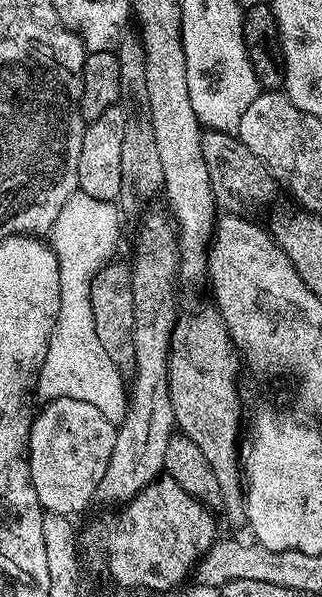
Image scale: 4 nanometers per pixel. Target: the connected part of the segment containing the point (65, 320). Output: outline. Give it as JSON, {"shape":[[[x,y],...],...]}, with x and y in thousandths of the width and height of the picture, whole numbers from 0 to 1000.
{"shape":[[[248,318],[227,323],[220,332],[183,352],[183,365],[171,365],[165,387],[149,390],[146,402],[165,417],[171,432],[183,439],[183,486],[189,504],[183,506],[183,533],[165,548],[158,573],[146,586],[146,600],[134,600],[127,623],[115,630],[112,662],[130,663],[130,672],[149,673],[183,667],[233,667],[245,673],[270,673],[320,693],[354,714],[373,712],[388,698],[394,682],[394,637],[357,611],[345,600],[332,600],[320,580],[307,575],[307,559],[295,559],[295,526],[283,526],[283,472],[320,452],[326,442],[354,434],[363,422],[363,407],[376,402],[376,372],[382,362],[373,353],[289,355],[289,348],[314,348],[320,337],[307,332],[283,332],[283,325]]]}

